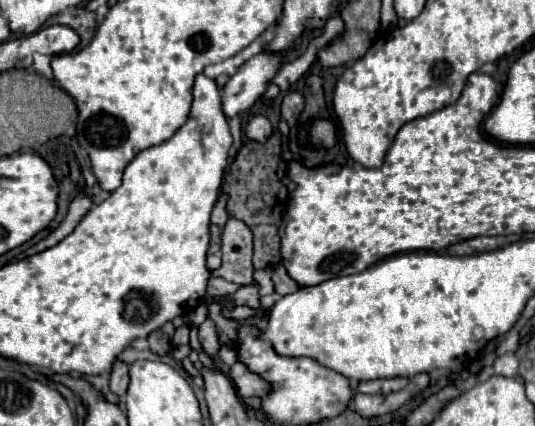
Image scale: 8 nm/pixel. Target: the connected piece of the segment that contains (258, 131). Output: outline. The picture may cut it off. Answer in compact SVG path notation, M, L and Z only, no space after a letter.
M255 115L255 117L249 119L249 123L245 127L245 135L249 139L253 139L253 141L263 143L263 141L267 141L273 135L273 125L271 125L271 121L267 117Z

